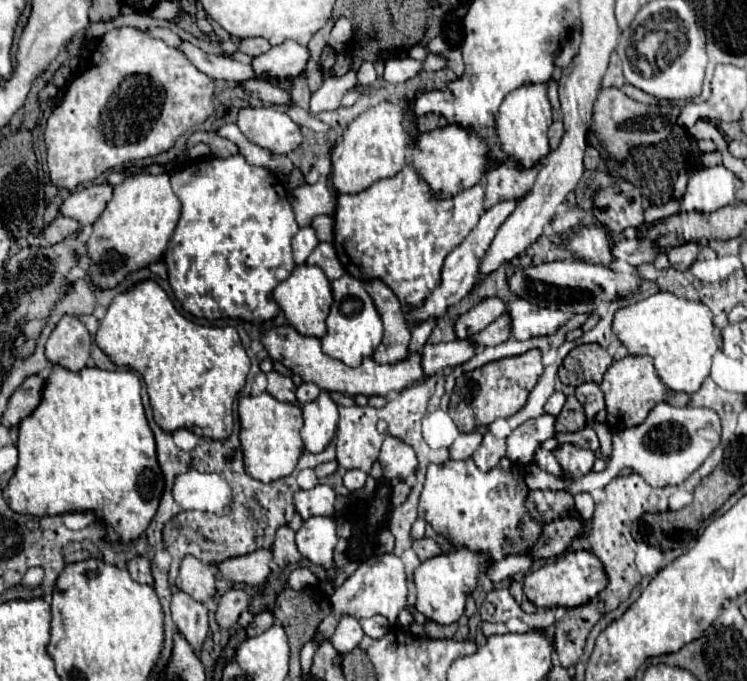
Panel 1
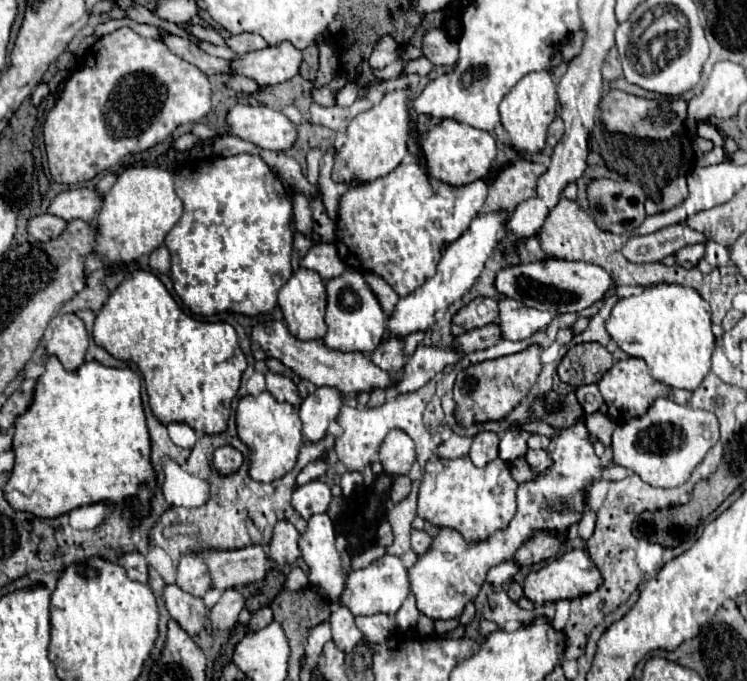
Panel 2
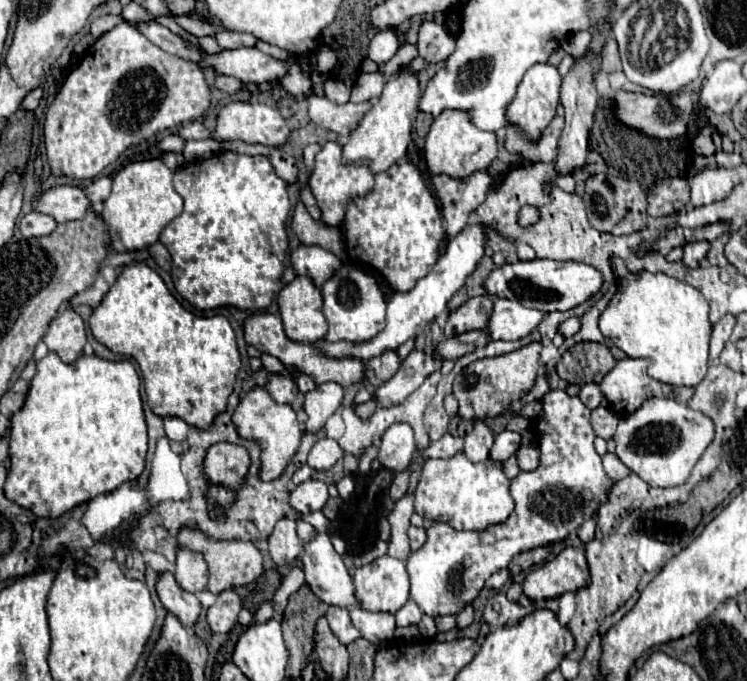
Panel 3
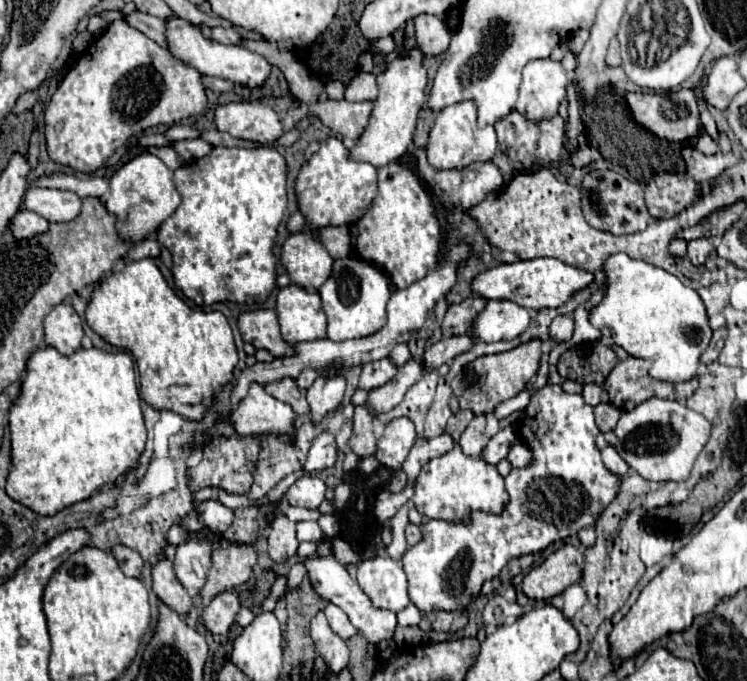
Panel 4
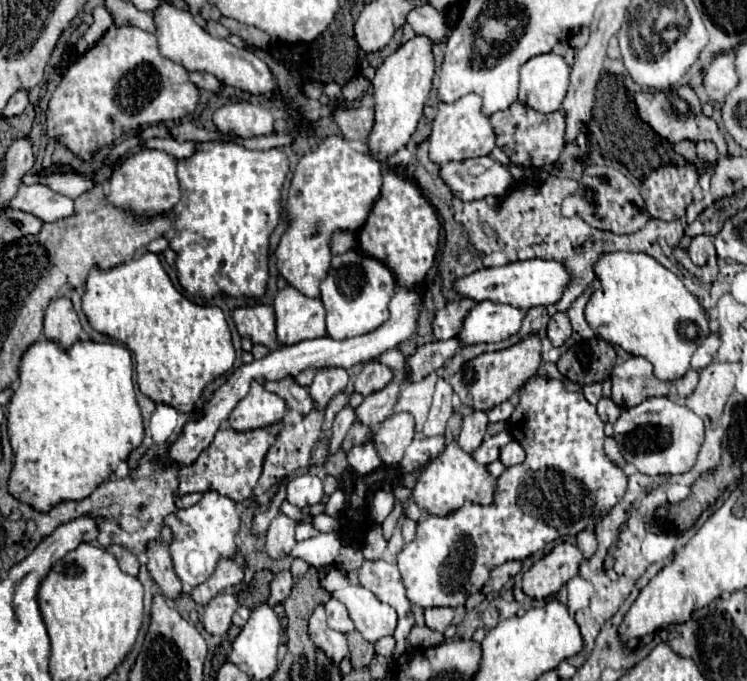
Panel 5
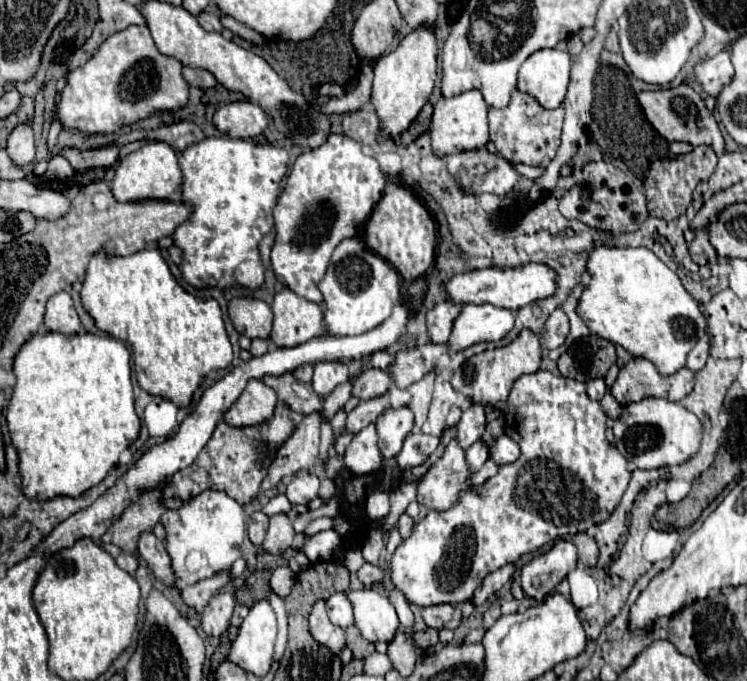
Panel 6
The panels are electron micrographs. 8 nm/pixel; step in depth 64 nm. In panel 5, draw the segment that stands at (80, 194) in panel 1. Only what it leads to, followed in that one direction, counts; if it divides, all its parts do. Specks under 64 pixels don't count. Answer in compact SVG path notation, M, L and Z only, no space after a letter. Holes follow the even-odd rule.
M22 184L16 198L12 200L12 208L30 212L38 216L42 222L56 222L74 214L74 200L40 184Z

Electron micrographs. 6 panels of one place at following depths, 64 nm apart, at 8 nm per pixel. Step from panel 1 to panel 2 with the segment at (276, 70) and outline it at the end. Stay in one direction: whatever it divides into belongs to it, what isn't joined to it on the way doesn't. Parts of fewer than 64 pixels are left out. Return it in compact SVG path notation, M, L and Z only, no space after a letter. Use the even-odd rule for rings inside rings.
M282 42L280 46L238 54L238 58L232 62L232 70L256 80L260 86L274 86L294 78L302 60L304 56L296 46Z

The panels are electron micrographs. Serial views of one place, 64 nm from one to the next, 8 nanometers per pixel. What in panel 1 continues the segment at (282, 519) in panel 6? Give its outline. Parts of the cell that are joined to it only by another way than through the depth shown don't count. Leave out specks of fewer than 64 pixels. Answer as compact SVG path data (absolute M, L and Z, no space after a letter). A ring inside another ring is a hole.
M280 526L276 532L276 540L272 546L272 554L274 554L274 562L280 568L286 568L290 564L298 564L302 554L296 548L294 542L294 530L290 530L288 526Z

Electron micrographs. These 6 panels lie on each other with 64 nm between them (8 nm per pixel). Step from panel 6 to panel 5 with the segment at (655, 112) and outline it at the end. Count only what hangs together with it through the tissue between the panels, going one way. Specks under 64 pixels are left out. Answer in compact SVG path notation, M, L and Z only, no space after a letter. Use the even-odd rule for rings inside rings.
M680 86L670 92L636 92L634 104L638 108L640 118L668 142L676 144L682 140L692 140L692 142L712 140L718 146L718 152L722 156L726 154L724 134L720 134L720 130L712 118L702 116L702 104L690 86Z

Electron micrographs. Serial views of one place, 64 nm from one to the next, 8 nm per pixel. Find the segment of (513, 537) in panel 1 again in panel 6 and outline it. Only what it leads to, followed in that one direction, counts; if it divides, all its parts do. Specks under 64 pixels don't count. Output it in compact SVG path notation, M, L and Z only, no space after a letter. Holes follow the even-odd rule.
M450 440L440 460L420 480L416 500L430 510L448 510L458 502L464 490L472 488L468 482L472 476L474 472L466 462L464 450L456 440Z

